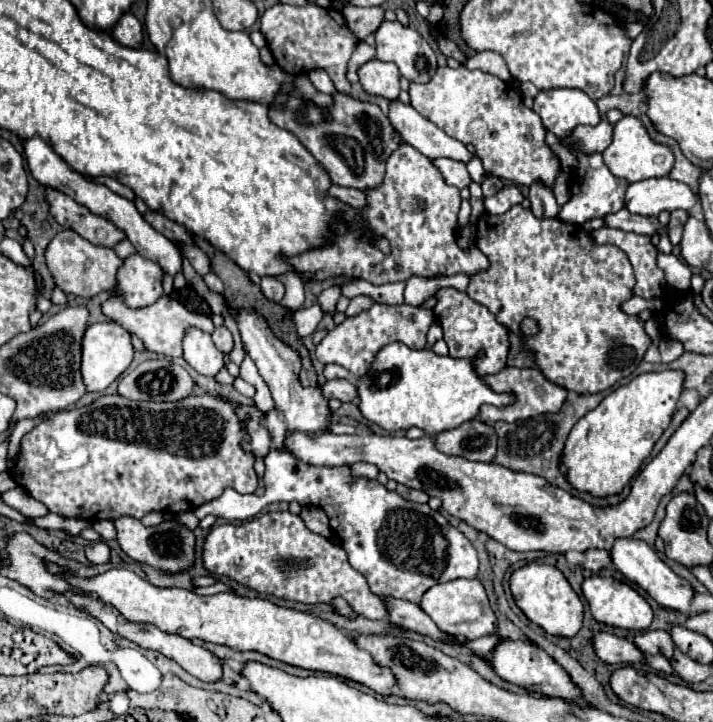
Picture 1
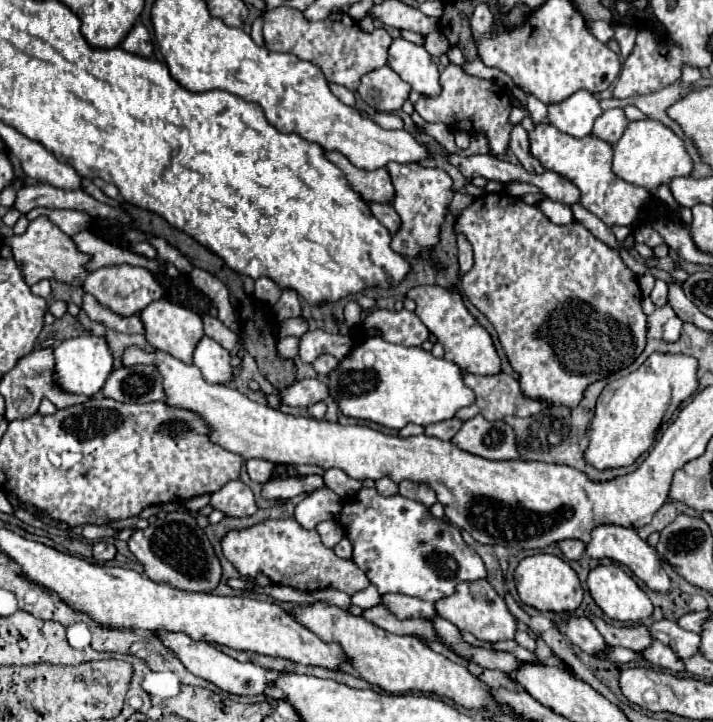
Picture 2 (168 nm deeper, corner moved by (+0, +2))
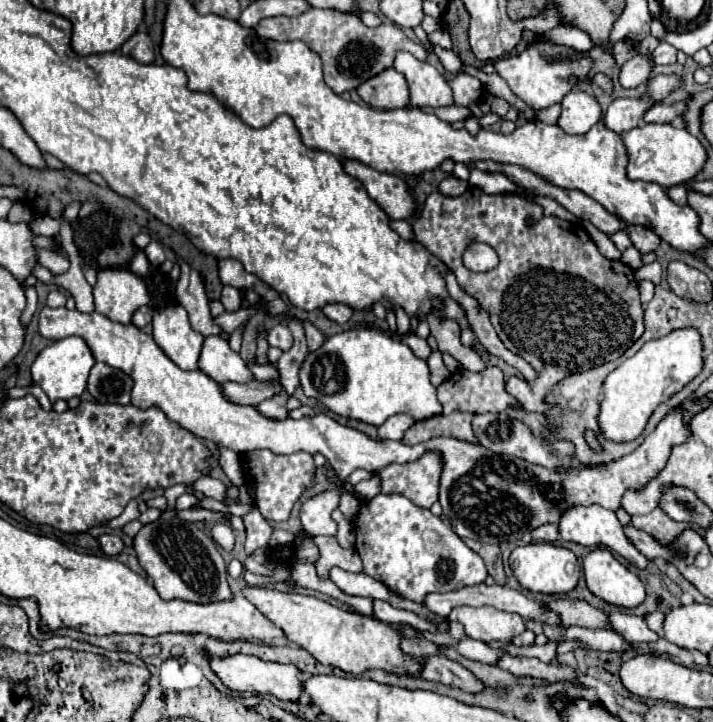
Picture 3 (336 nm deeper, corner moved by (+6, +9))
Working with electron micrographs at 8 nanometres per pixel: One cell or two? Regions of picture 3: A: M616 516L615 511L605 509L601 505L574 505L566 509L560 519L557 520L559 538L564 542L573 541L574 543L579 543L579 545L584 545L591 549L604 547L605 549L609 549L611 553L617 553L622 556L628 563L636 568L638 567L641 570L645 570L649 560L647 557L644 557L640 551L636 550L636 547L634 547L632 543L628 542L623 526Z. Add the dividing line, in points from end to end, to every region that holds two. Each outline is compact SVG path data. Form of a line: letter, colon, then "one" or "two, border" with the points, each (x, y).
A: one

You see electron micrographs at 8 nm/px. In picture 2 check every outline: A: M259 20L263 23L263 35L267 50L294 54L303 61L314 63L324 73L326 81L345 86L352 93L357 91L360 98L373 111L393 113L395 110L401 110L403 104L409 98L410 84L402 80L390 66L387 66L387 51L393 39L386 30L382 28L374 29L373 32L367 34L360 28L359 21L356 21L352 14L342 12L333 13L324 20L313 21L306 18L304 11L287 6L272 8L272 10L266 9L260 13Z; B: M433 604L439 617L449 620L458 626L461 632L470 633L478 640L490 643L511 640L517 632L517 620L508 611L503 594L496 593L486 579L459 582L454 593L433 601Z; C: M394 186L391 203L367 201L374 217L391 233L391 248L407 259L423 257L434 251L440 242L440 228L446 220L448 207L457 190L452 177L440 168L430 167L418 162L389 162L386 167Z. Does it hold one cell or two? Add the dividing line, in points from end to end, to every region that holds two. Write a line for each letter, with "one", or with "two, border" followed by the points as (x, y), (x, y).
A: two, border (386, 65), (384, 64), (364, 73), (359, 79), (357, 90)
B: one
C: two, border (391, 203), (399, 217), (399, 225), (391, 233)

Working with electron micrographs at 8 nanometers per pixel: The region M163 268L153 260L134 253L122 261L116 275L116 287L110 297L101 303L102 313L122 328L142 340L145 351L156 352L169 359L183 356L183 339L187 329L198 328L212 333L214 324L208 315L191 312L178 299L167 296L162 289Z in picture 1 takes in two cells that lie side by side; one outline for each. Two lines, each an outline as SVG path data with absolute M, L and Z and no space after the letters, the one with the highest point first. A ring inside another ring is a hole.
M134 253L122 261L116 275L116 287L113 293L121 296L128 308L151 306L164 296L162 289L163 268L153 260Z
M111 293L110 297L101 305L101 311L109 321L120 324L131 335L138 336L138 339L142 340L145 351L156 352L157 355L169 359L183 356L183 339L187 329L198 328L202 332L212 333L215 328L212 319L208 315L187 310L182 302L170 295L160 297L151 306L132 309L124 304L121 296Z

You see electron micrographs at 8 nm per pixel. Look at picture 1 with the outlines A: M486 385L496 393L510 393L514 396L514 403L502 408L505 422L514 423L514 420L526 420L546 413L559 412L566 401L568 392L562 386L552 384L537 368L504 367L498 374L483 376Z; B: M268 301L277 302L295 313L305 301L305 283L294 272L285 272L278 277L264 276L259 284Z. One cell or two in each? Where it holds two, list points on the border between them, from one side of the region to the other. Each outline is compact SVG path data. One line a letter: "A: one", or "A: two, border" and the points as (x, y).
A: one
B: two, border (277, 277), (284, 289), (279, 303)

